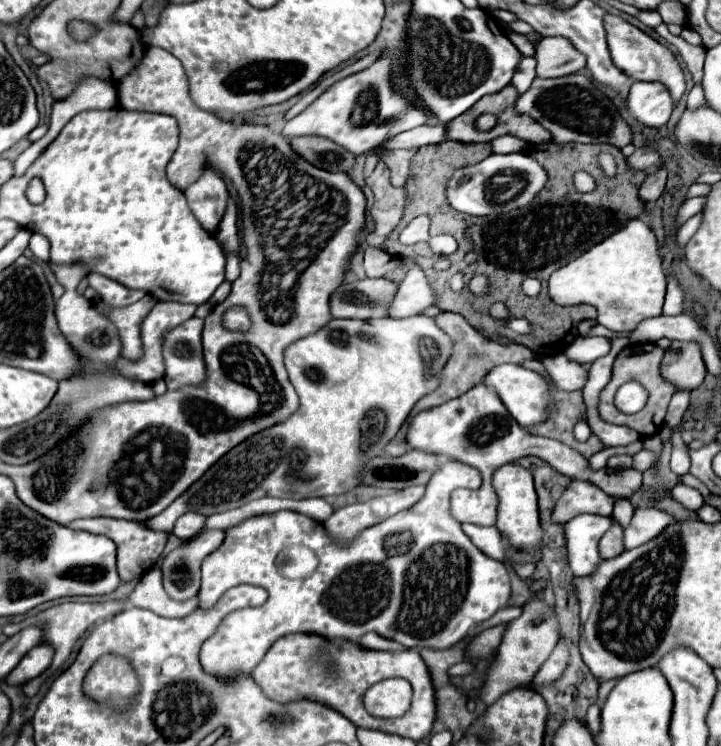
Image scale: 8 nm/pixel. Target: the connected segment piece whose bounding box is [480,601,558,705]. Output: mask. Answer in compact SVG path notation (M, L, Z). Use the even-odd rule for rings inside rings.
M530 601L522 609L522 615L508 623L506 635L500 645L500 655L488 669L488 679L480 693L480 697L486 701L486 705L494 703L500 695L504 695L510 689L528 685L534 679L534 675L538 673L538 669L542 667L542 663L548 659L548 655L552 653L556 643L558 643L558 625L556 625L554 611L544 601Z

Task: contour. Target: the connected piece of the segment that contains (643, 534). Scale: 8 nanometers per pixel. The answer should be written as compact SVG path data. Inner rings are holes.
M638 507L632 515L630 525L624 529L624 545L630 549L640 547L648 539L654 539L672 521L674 521L672 515L666 515L654 507L650 507L650 509Z

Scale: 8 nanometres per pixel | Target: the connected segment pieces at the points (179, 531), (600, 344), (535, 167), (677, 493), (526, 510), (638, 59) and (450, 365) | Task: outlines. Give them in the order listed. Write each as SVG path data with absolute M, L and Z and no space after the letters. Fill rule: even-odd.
M188 511L188 515L182 515L176 521L174 535L178 535L180 539L190 539L192 535L196 535L204 527L204 521L206 521L206 515L196 515L196 513Z
M578 337L566 349L564 355L580 365L586 365L586 363L592 363L594 359L606 355L608 351L610 351L610 339L606 339L606 337Z
M492 153L476 165L456 169L452 179L448 181L446 199L456 211L466 215L496 215L496 213L504 213L528 205L540 193L546 179L548 179L546 171L530 155Z
M678 483L678 485L672 487L672 497L676 501L680 501L684 507L692 509L692 511L696 511L704 503L704 497L700 495L698 489L688 487L688 485L682 485L682 483Z
M508 463L494 473L492 485L500 499L496 527L508 535L512 549L530 553L540 543L540 537L542 537L542 531L538 525L538 499L532 483L532 473L516 463Z
M614 15L604 17L604 29L606 29L610 55L612 55L612 61L614 61L616 67L620 67L626 75L632 75L634 81L660 81L662 85L668 87L668 91L672 95L672 101L674 103L680 101L680 97L686 91L684 73L680 69L678 59L662 43L648 37L644 31L630 25L622 17L614 17Z
M438 313L434 317L434 321L444 333L448 333L454 347L452 347L452 355L448 357L448 363L444 365L444 371L440 375L440 387L436 387L436 391L424 395L414 405L414 409L410 411L410 417L414 417L416 413L420 413L424 409L442 405L442 403L446 403L446 401L450 401L454 397L460 397L462 393L466 393L474 385L482 383L484 375L496 365L500 365L500 363L518 363L518 357L514 355L518 349L514 349L514 345L500 345L500 343L494 343L494 341L486 339L482 333L472 329L462 315L458 315L458 313Z

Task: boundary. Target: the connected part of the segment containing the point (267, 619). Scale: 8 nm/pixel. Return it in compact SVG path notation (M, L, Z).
M446 461L442 463L440 471L436 471L432 475L432 479L428 481L426 485L426 493L424 497L410 509L406 511L400 511L392 517L388 517L386 521L382 523L376 523L376 527L368 527L364 531L360 531L360 535L356 537L356 541L348 543L348 545L334 545L334 539L328 535L328 531L324 529L322 523L316 523L314 519L306 517L306 515L300 515L300 513L294 513L294 511L278 511L278 513L270 513L270 515L258 515L258 517L250 517L246 521L242 521L240 525L234 525L230 529L226 529L226 537L224 537L224 543L214 551L210 553L208 557L204 557L204 571L202 571L202 589L198 593L198 599L200 599L200 605L204 609L212 607L220 595L224 591L228 591L230 587L234 585L240 585L240 583L250 583L250 585L258 585L258 587L264 587L270 597L268 601L262 605L262 607L250 607L246 611L236 611L236 613L230 613L222 619L222 623L218 625L216 633L212 637L208 637L204 643L202 643L202 651L200 651L200 663L206 671L214 673L214 675L236 675L238 671L244 671L246 675L250 675L250 671L262 661L262 657L266 655L266 651L272 647L272 643L276 639L280 639L282 635L288 635L288 633L314 633L314 635L326 635L328 639L336 639L336 637L342 637L342 639L360 639L364 633L368 631L376 631L384 637L390 637L398 643L402 643L404 647L434 647L434 649L444 649L444 647L450 647L452 643L460 641L466 631L476 625L476 623L482 623L484 619L490 619L492 613L496 613L498 609L502 609L508 601L508 595L510 595L510 579L508 579L508 573L506 573L506 567L502 563L496 563L496 559L488 559L488 555L484 555L480 549L474 547L474 543L464 535L464 531L460 529L460 523L452 519L450 515L450 493L456 489L456 487L480 487L482 479L480 479L480 471L476 471L474 467L468 467L464 463L456 463L456 461Z

